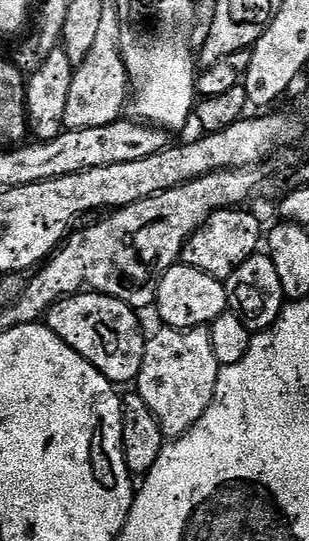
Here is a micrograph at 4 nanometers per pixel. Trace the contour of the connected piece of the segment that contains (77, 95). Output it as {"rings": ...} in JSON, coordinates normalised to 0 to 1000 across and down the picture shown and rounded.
{"rings":[[[356,48],[333,50],[330,61],[298,83],[285,107],[272,107],[272,115],[239,128],[220,189],[210,190],[204,238],[359,229],[398,213],[395,198],[405,192],[411,198],[424,163],[421,135],[408,129],[408,115],[395,107],[372,54]]]}

